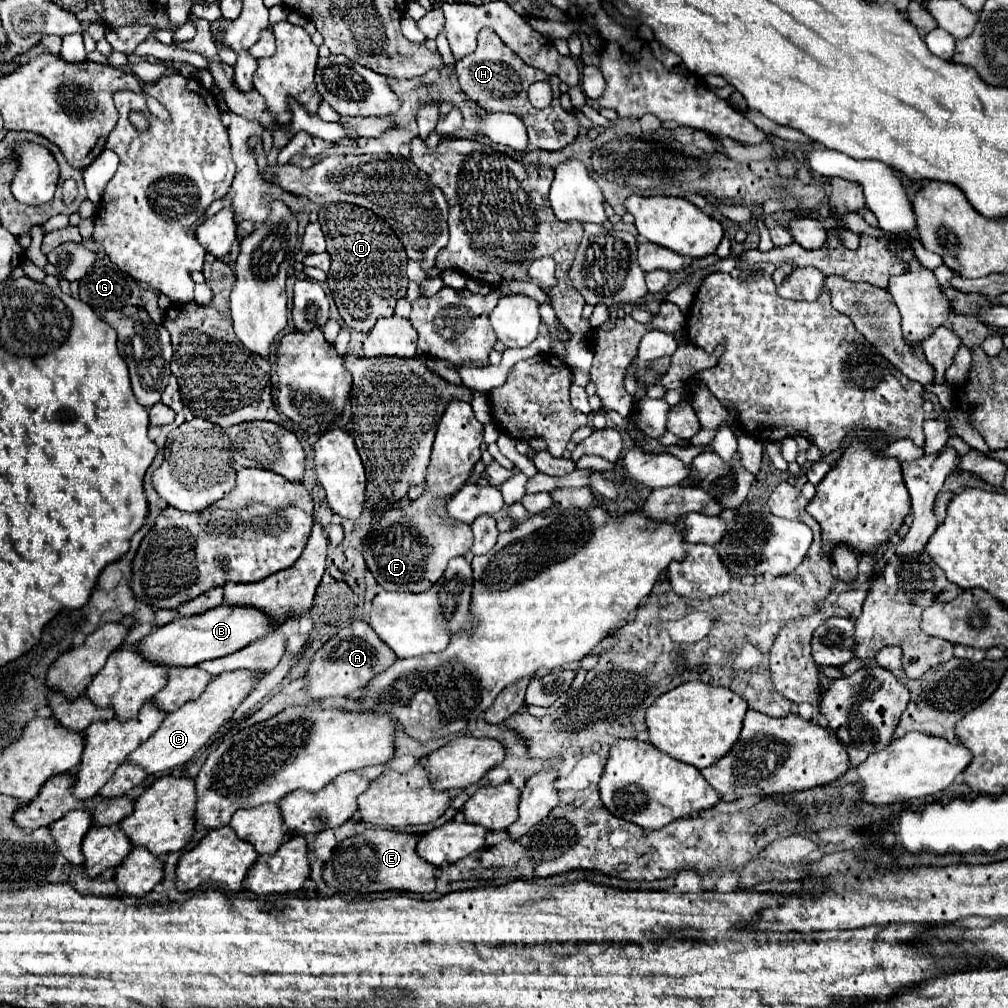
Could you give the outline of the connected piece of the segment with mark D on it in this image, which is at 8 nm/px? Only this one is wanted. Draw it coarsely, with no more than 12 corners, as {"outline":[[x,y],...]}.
{"outline":[[344,202],[320,210],[326,282],[344,326],[370,332],[406,296],[390,226]]}

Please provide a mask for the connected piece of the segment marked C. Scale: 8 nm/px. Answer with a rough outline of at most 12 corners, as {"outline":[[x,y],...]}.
{"outline":[[262,672],[216,676],[130,754],[148,774],[186,764]]}

